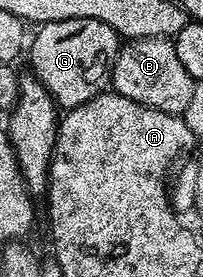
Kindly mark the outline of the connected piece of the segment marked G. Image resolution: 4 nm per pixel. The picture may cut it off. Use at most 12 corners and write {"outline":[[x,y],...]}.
{"outline":[[87,18],[43,22],[31,71],[68,111],[107,85],[119,34]]}

